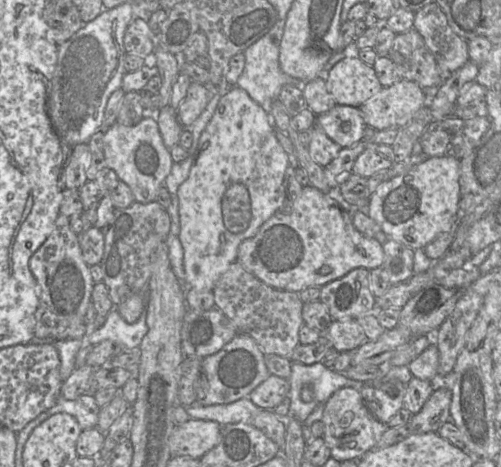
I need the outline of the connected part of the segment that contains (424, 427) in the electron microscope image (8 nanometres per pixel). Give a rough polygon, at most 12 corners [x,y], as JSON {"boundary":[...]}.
{"boundary":[[437,386],[410,418],[413,434],[437,432],[450,420],[452,392]]}

